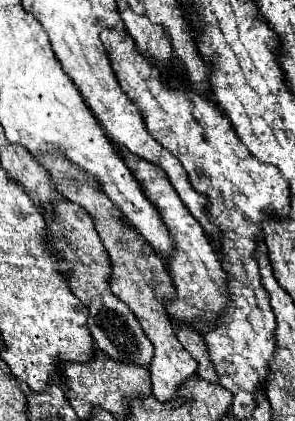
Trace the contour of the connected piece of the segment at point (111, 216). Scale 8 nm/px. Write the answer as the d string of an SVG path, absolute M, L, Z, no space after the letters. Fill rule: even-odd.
M43 154L39 158L39 162L47 168L47 172L53 178L55 188L61 194L67 200L81 204L91 214L91 218L97 226L97 232L99 232L109 256L111 256L111 264L113 264L111 290L133 310L133 314L137 316L139 324L143 326L147 338L155 346L153 364L149 366L151 382L153 382L153 396L161 402L177 400L177 392L179 392L181 382L185 382L197 374L197 360L193 360L193 356L189 352L185 352L183 344L177 340L175 328L173 328L171 318L165 310L165 304L173 302L177 298L177 290L175 290L173 280L167 272L165 262L149 248L149 244L135 230L131 230L121 220L119 210L111 204L111 200L105 194L101 194L97 184L85 172L81 172L79 168L75 168L73 164L69 164L65 158L61 158L57 154ZM69 180L75 180L77 184L73 184Z

